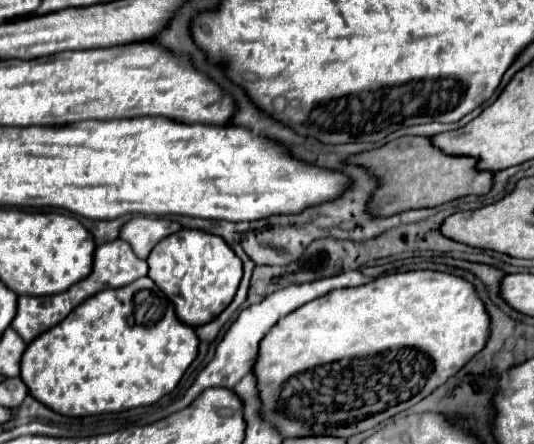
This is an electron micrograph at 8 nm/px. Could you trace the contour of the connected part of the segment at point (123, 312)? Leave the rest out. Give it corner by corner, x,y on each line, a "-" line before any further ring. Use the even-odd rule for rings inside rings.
141,277
131,285
101,291
85,299
61,323
33,339
23,353
21,379
25,381
29,395
55,413
67,417
119,413
153,405
163,395
169,395
197,357
197,345
199,339
195,329
177,319
173,305
149,277

